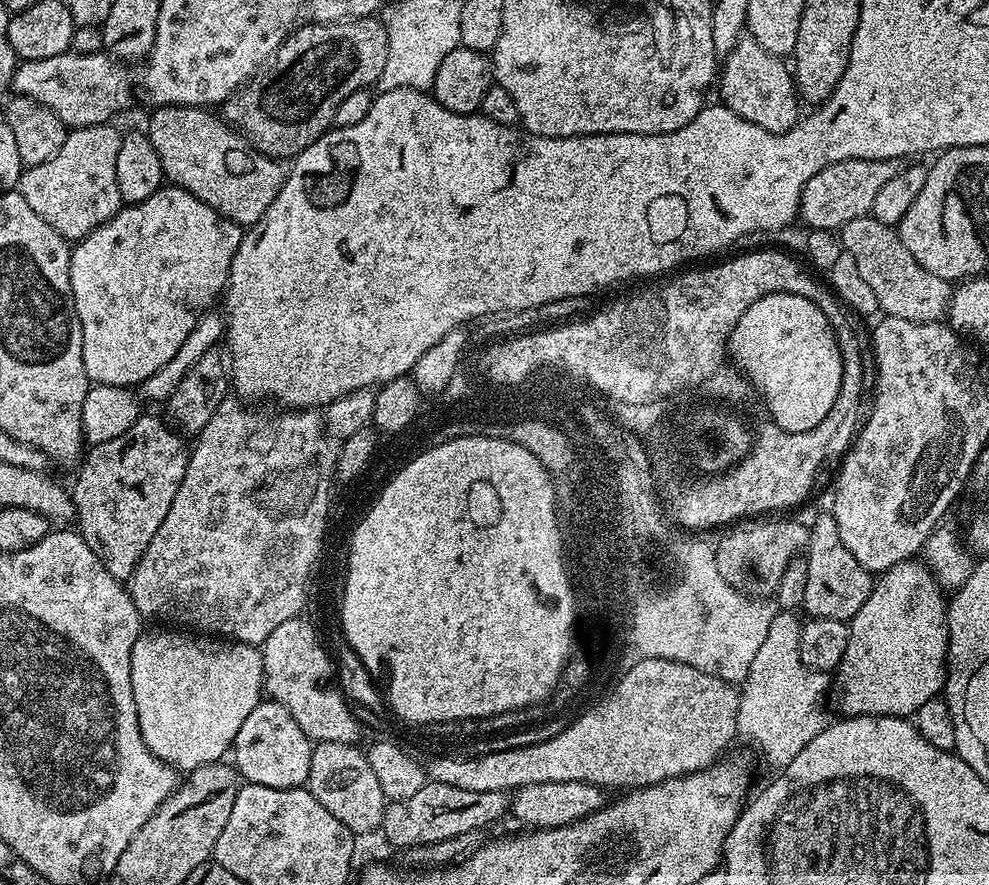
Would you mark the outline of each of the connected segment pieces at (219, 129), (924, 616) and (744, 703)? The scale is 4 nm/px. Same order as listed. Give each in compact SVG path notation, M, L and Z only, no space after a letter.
M165 104L153 112L156 113L148 120L146 134L154 150L158 150L165 181L169 185L194 194L194 198L206 202L206 206L210 206L227 220L233 220L235 224L241 226L257 224L262 214L270 210L270 202L278 198L278 190L282 190L286 175L285 165L259 152L253 144L246 142L246 138L242 138L231 124L225 122L219 115L211 116L208 113L211 111L203 107L188 108L185 104Z
M913 558L903 560L890 570L879 573L878 579L872 585L870 598L862 602L862 610L854 614L854 618L848 624L848 641L846 642L846 654L842 658L839 668L834 673L834 684L840 687L840 708L845 717L850 716L903 716L905 718L915 717L918 706L923 706L925 702L930 702L930 698L940 696L944 691L944 681L946 679L946 665L948 663L948 604L946 603L945 589L941 588L936 581L927 564L919 559Z
M792 610L777 611L774 622L770 622L770 630L766 633L766 639L762 642L762 647L759 648L758 654L754 654L754 662L750 662L750 670L748 677L746 677L738 688L738 695L740 697L740 705L738 706L738 718L736 719L736 731L749 736L754 743L760 747L760 752L764 755L764 760L768 764L773 764L776 770L783 770L792 759L799 754L799 752L806 747L811 740L822 731L822 729L829 723L830 717L824 713L824 695L828 692L828 684L830 688L830 676L827 672L819 672L810 666L806 666L806 662L802 662L802 654L800 653L800 625L802 623L801 617L796 617L797 613Z

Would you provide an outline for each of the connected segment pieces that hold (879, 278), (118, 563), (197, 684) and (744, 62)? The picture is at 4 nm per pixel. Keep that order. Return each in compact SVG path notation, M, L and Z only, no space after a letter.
M869 214L846 222L838 235L843 251L854 258L858 274L862 274L862 279L878 297L878 306L883 315L907 318L910 322L940 322L945 319L948 304L952 301L949 281L923 268L914 254L906 250L899 231L893 225L878 222Z
M141 414L134 426L126 430L126 434L118 434L118 438L110 438L110 442L89 447L88 457L86 452L84 465L76 476L76 485L70 488L76 507L74 520L80 523L78 531L81 538L90 546L90 550L94 550L94 554L98 554L106 570L117 578L131 577L146 546L154 534L158 534L158 526L162 526L174 502L174 494L178 494L178 486L182 486L182 478L186 474L190 452L187 447L184 449L185 437L167 419L164 420Z
M160 626L157 632L141 631L139 638L134 642L132 651L132 665L130 666L130 682L134 690L134 704L138 710L138 724L148 748L154 755L165 763L177 766L182 770L191 770L203 764L215 764L221 758L229 755L230 749L235 745L238 730L242 730L242 722L250 715L250 710L260 703L264 686L264 658L261 649L255 644L242 644L239 640L217 638L211 634L197 634L192 630L181 630L176 626Z
M752 35L741 36L740 41L730 50L730 54L723 57L724 69L718 72L718 88L720 84L720 96L724 107L734 110L738 118L746 118L746 122L754 122L754 126L762 126L762 130L772 132L776 136L782 136L785 132L796 127L798 115L796 116L796 100L798 101L798 89L793 76L783 59L758 46L758 42Z

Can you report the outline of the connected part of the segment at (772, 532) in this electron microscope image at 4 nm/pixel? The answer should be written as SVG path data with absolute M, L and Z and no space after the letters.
M748 518L735 526L729 527L724 537L714 545L718 574L730 582L745 596L753 598L768 598L775 593L782 582L782 574L786 574L786 566L793 558L801 555L808 547L809 525L799 524L796 520L776 520L780 518Z

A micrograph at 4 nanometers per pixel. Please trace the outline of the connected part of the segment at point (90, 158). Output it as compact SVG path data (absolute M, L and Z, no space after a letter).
M109 122L71 129L54 158L27 165L20 173L18 191L30 210L69 242L81 240L122 207L116 173L122 132L114 125Z

